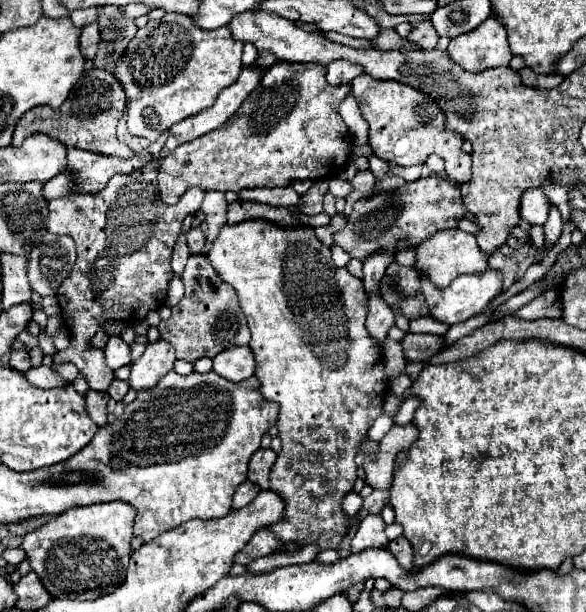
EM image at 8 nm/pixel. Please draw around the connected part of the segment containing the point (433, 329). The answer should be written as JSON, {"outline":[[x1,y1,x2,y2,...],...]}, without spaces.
{"outline":[[418,318,418,320,412,320,410,322,410,332,428,332,428,334,446,334,448,330,448,324,444,322,438,322,434,318]]}

